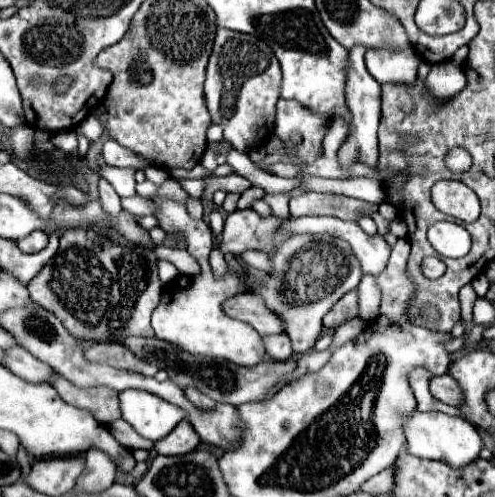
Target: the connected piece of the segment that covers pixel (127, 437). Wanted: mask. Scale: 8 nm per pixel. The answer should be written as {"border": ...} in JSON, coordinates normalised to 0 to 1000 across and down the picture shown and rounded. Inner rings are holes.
{"border":[[[240,843],[236,851],[228,851],[228,855],[220,855],[220,867],[224,867],[224,875],[248,895],[248,899],[257,899],[257,903],[309,903],[309,887],[301,887],[301,883],[289,883],[257,847],[248,847],[248,843]]]}

